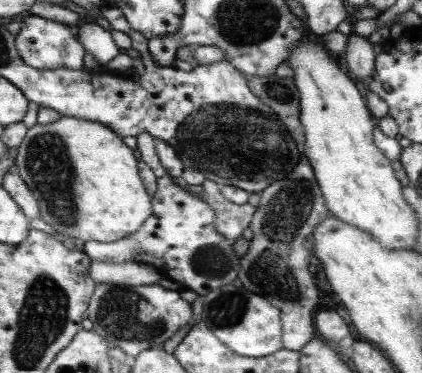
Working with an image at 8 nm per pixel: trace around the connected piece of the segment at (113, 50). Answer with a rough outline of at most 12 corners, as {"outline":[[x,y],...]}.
{"outline":[[97,22],[77,28],[100,67],[120,54],[114,32]]}

